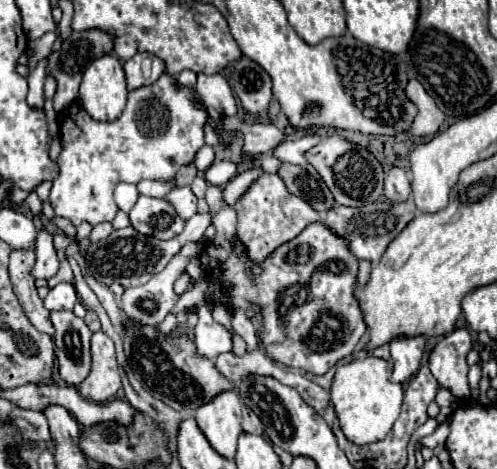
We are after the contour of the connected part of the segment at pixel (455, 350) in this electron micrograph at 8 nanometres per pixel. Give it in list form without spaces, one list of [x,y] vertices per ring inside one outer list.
[[[458,328],[454,332],[450,332],[448,336],[444,336],[436,348],[430,354],[430,370],[436,376],[436,380],[440,385],[448,388],[456,398],[470,398],[470,386],[468,386],[468,364],[466,364],[466,354],[472,348],[472,338],[468,334],[466,328]]]

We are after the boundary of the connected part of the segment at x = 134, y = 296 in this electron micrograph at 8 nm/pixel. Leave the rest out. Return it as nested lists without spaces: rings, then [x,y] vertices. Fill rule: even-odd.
[[[192,242],[192,244],[186,244],[186,246],[178,252],[178,256],[176,256],[162,272],[158,272],[156,276],[152,276],[144,286],[126,288],[126,290],[122,292],[122,296],[118,298],[124,316],[126,316],[128,320],[136,322],[136,324],[158,326],[158,324],[166,318],[166,314],[172,310],[172,306],[178,302],[180,296],[176,294],[174,288],[172,288],[172,286],[174,286],[174,280],[176,280],[182,272],[186,272],[186,266],[188,266],[190,258],[194,258],[194,256],[196,256],[196,244],[194,244],[194,242]]]

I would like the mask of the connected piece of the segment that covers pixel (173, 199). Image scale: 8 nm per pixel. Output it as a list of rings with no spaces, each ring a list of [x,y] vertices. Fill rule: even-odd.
[[[174,186],[168,194],[166,194],[166,200],[174,206],[174,210],[178,212],[178,216],[186,222],[190,220],[194,214],[196,214],[196,196],[192,194],[192,190],[188,186],[184,188],[178,188]]]

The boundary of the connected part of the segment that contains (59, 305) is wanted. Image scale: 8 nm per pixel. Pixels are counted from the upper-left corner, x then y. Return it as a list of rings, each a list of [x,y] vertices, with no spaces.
[[[62,282],[54,286],[48,296],[44,298],[44,308],[54,312],[54,310],[72,310],[72,306],[78,302],[76,290],[70,282]]]

